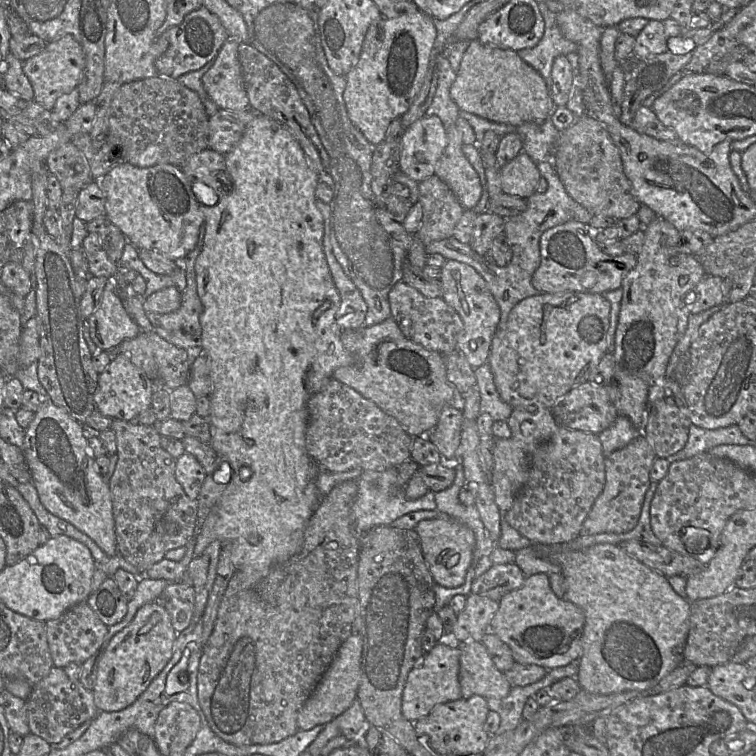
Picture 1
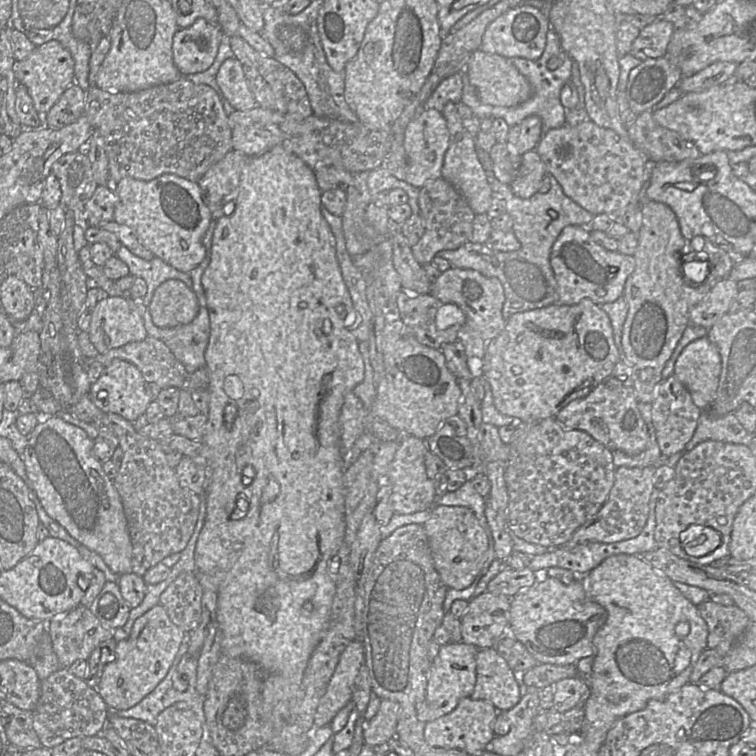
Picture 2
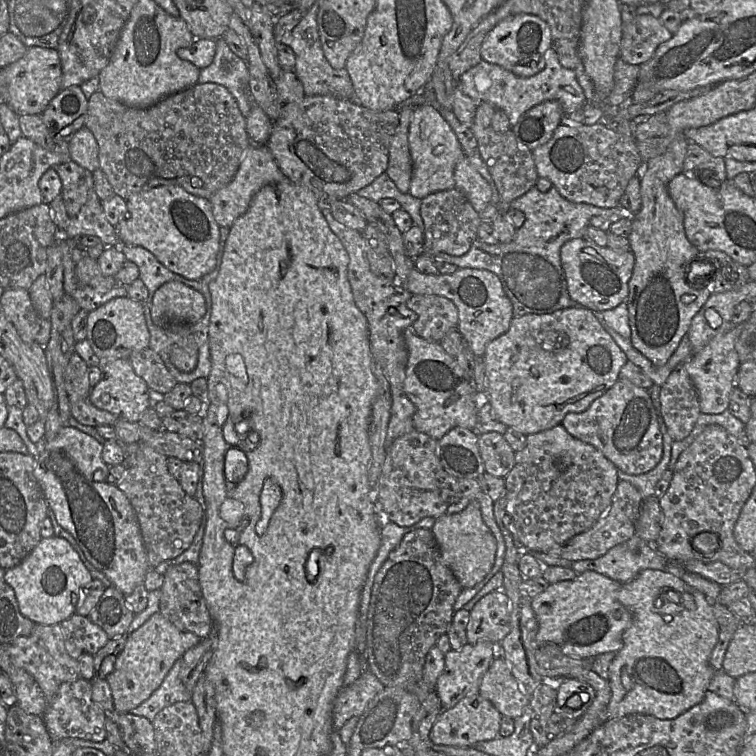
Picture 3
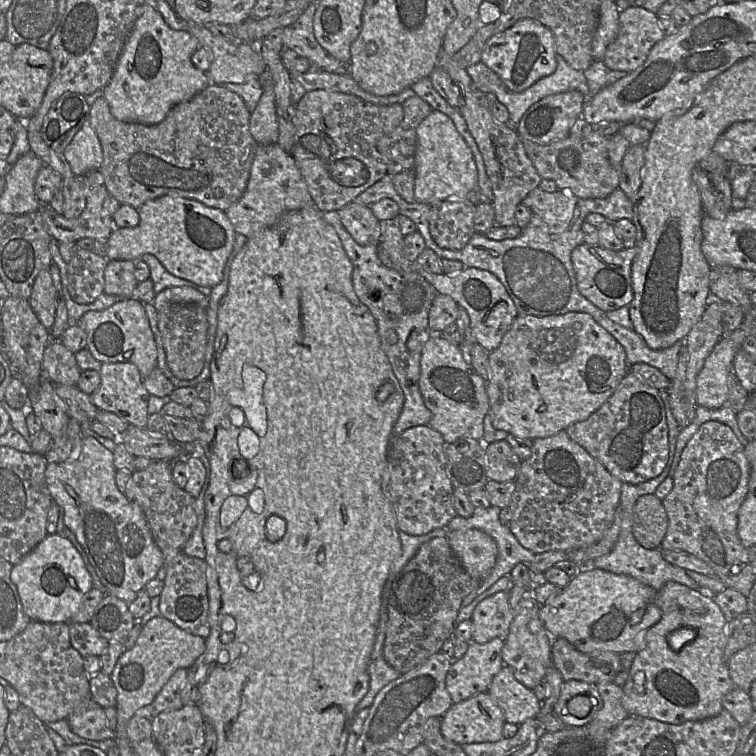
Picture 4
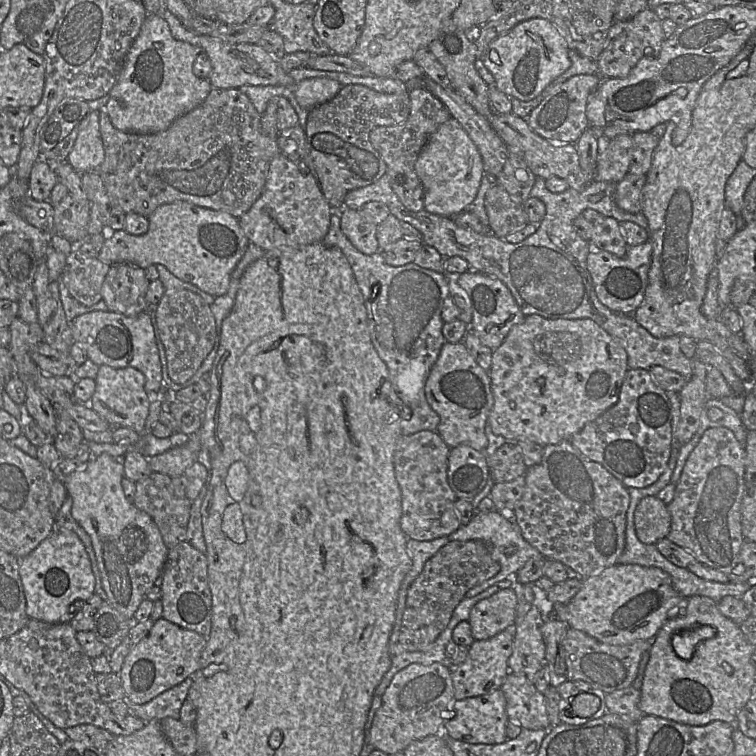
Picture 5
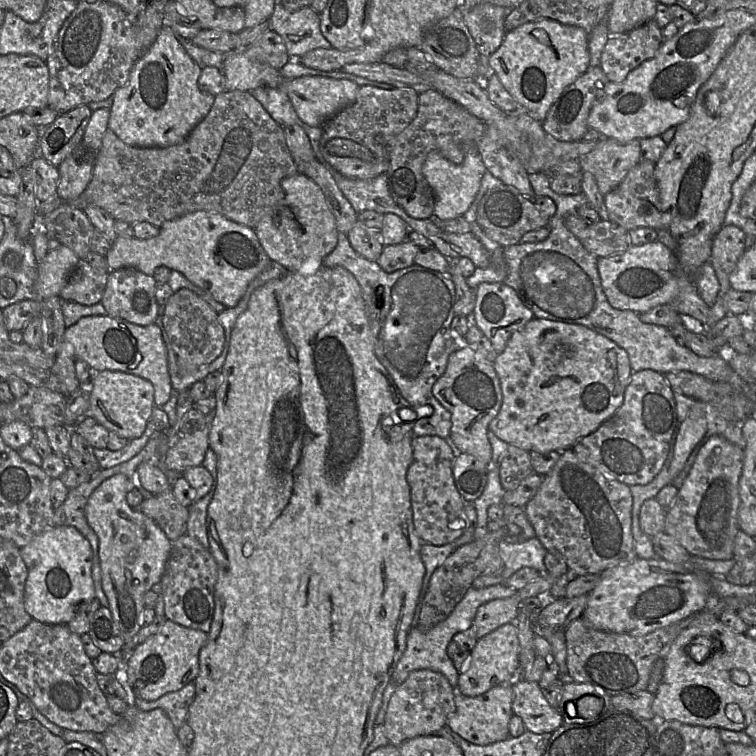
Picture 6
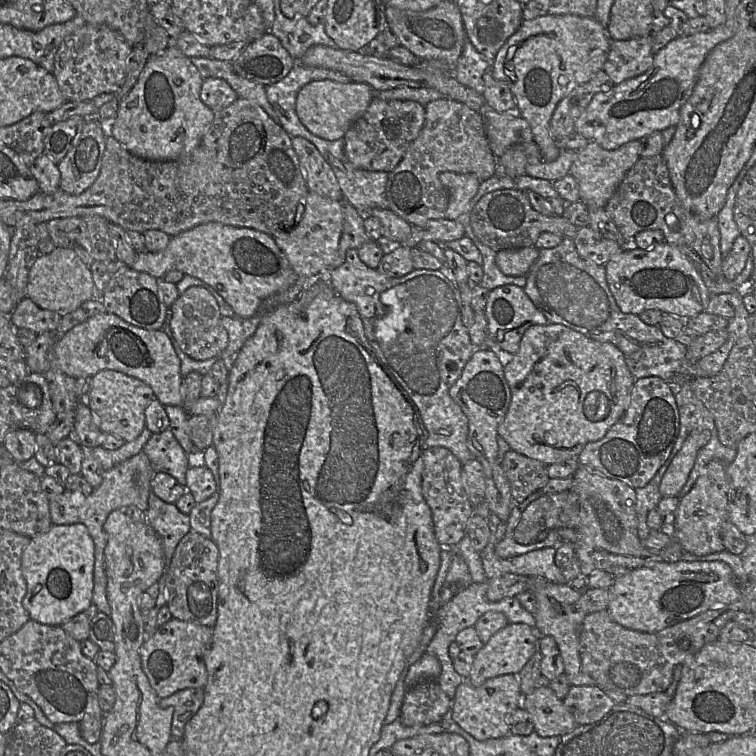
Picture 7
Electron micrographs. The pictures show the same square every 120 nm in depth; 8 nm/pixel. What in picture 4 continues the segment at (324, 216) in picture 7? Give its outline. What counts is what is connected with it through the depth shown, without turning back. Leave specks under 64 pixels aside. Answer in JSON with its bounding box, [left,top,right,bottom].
[224,143,314,238]

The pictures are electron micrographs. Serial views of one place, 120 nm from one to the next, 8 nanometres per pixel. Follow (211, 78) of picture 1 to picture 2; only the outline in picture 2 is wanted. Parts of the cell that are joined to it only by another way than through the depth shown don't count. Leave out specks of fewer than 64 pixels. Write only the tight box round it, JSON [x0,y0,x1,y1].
[216,57,259,111]

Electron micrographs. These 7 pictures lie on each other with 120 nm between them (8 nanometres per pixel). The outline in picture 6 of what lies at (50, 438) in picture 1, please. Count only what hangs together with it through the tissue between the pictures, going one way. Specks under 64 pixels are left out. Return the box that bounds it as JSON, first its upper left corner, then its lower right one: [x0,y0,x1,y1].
[84,474,172,643]

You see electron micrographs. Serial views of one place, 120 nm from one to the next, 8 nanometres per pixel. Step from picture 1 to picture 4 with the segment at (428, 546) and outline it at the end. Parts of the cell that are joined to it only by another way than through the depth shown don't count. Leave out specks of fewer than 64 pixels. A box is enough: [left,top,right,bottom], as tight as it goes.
[446,529,498,581]

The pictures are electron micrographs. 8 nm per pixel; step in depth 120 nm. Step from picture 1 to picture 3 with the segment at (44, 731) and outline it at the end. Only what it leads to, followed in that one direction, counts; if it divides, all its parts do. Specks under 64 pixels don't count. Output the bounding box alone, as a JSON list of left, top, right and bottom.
[43,677,106,742]

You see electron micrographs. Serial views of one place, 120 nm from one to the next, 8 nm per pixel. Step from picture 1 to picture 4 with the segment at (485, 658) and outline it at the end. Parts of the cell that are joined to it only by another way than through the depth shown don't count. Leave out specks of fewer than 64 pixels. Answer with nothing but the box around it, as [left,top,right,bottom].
[487,665,542,725]

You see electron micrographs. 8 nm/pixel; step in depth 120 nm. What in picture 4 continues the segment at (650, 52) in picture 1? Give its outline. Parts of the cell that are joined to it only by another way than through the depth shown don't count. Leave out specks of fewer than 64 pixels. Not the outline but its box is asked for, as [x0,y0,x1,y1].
[602,6,664,72]

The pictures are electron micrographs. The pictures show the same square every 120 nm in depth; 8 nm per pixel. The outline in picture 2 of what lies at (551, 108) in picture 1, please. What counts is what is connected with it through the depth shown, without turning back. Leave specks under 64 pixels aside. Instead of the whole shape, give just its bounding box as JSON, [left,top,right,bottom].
[465,49,532,106]

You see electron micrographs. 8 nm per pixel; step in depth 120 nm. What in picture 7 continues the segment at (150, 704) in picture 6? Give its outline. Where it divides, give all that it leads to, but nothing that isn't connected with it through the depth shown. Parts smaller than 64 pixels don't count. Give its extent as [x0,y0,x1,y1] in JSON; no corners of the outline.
[160,688,204,740]

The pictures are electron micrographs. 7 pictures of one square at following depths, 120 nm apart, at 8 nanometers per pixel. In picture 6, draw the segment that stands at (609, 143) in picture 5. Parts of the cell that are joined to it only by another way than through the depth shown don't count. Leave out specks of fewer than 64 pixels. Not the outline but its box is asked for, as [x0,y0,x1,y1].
[578,138,640,196]

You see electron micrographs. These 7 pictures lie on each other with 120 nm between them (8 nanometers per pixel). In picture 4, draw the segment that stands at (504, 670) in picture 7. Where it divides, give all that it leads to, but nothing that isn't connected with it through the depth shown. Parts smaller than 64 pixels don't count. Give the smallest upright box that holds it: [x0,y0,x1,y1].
[446,638,504,704]

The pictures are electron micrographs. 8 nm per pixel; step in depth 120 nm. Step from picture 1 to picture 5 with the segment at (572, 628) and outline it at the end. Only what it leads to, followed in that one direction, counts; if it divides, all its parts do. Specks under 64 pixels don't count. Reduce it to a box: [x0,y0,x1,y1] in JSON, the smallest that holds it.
[543,563,684,645]

